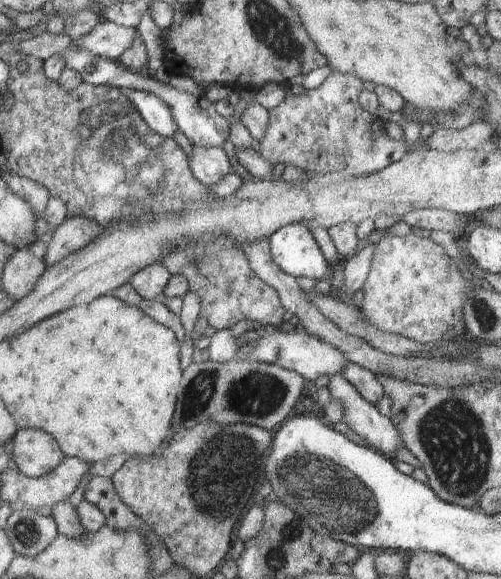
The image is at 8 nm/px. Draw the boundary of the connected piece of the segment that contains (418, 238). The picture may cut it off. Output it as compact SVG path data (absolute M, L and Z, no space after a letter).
M413 231L405 237L386 237L374 246L375 252L368 279L358 298L359 308L373 327L385 333L407 337L421 345L444 340L447 329L451 329L456 337L465 333L462 319L465 297L469 287L478 286L475 282L463 277L454 260L449 257L443 247L418 231Z

